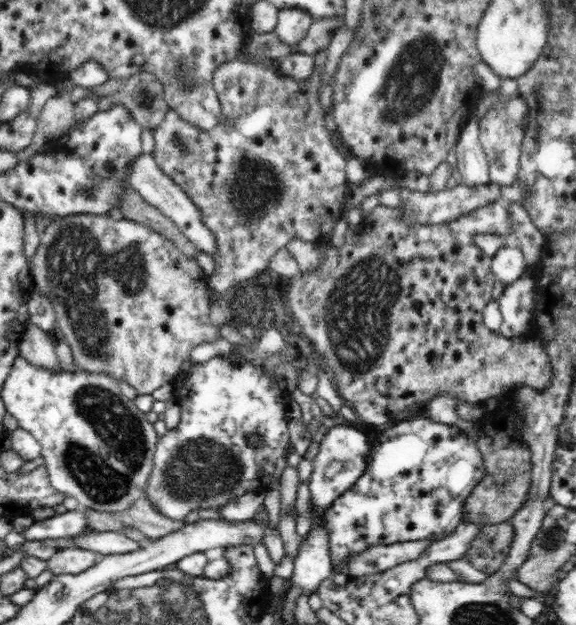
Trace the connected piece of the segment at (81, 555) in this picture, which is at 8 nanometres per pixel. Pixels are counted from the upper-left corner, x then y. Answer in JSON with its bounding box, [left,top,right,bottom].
[46,546,94,575]

